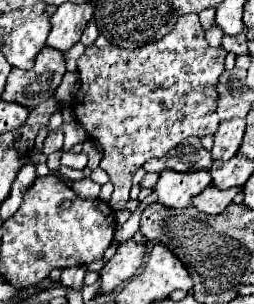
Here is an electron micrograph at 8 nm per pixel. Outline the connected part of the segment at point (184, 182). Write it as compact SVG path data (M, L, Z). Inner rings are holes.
M201 169L201 171L189 171L189 173L177 173L177 171L163 171L161 177L159 177L159 183L155 185L155 191L153 195L149 195L149 199L145 199L145 203L141 205L147 205L147 203L153 203L153 201L159 201L163 203L165 207L189 207L191 205L191 197L201 193L205 187L211 185L211 175L207 169Z

